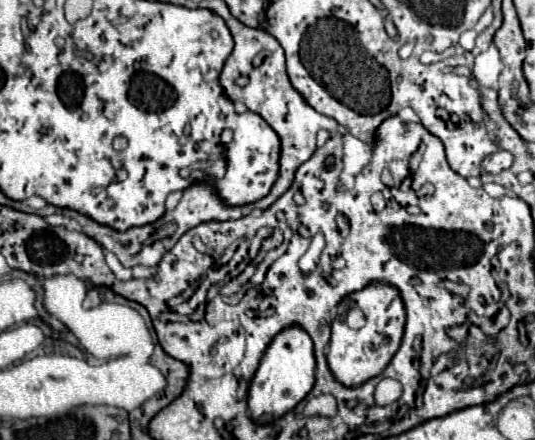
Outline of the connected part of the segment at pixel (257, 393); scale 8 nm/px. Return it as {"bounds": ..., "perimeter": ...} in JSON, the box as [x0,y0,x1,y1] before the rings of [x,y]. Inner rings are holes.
{"bounds":[247,327,315,421],"perimeter":[[[289,327],[281,331],[267,347],[261,365],[249,385],[247,405],[251,419],[259,421],[261,415],[271,415],[273,419],[283,417],[307,397],[313,383],[315,383],[315,355],[311,337],[299,327]]]}

